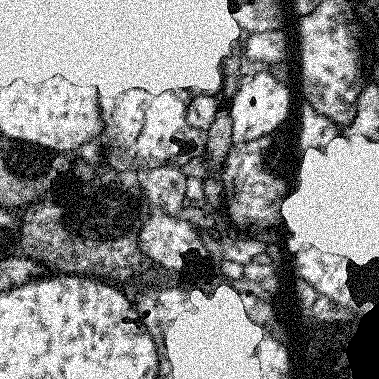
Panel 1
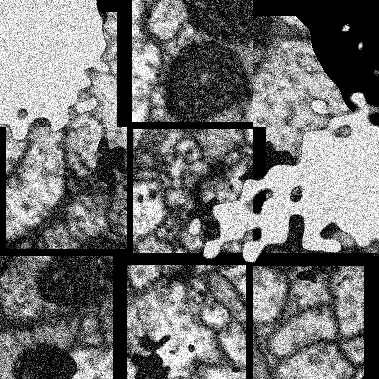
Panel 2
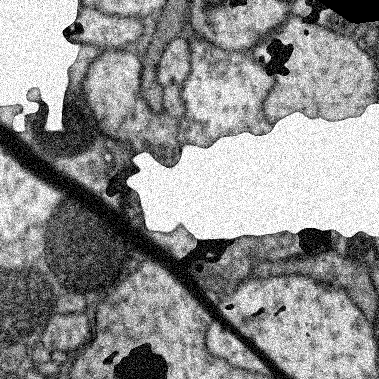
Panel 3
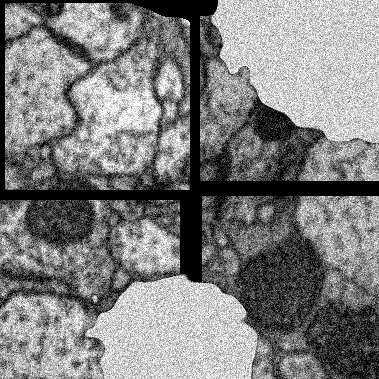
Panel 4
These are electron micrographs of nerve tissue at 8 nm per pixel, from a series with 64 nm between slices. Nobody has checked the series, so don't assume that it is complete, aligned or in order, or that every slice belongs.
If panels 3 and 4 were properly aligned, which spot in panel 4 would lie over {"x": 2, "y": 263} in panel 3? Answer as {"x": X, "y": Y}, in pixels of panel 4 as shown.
{"x": 363, "y": 302}

